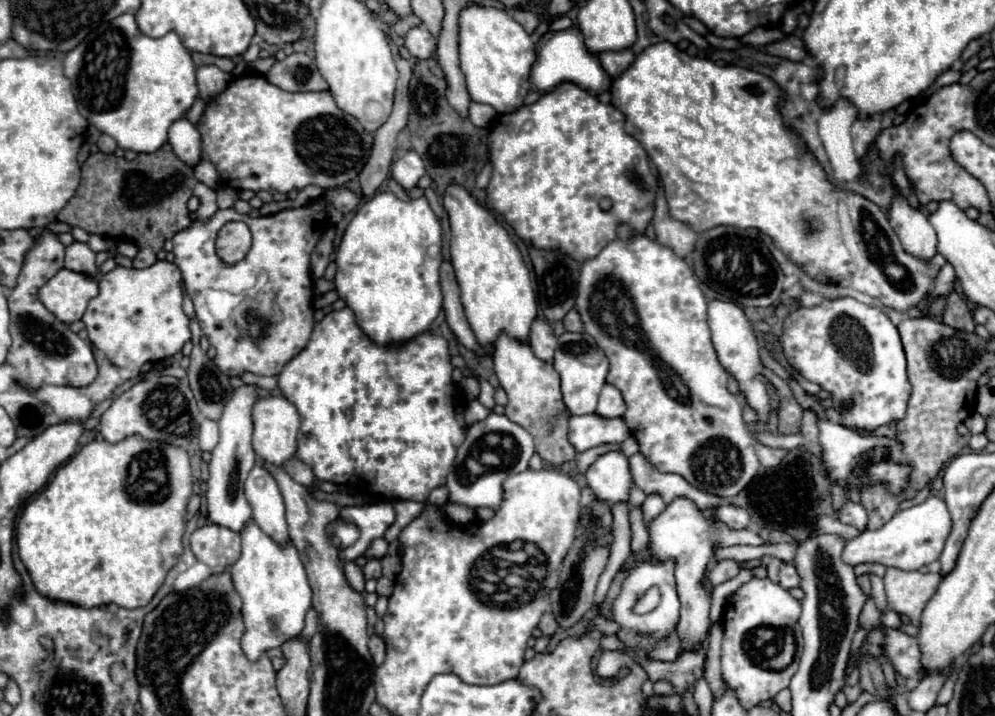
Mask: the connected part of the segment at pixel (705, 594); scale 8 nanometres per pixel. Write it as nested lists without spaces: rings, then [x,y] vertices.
[[[676,498],[672,504],[666,506],[666,510],[650,524],[650,546],[652,546],[652,558],[674,558],[676,560],[676,584],[678,584],[678,596],[680,596],[680,622],[678,622],[678,638],[684,650],[694,650],[698,644],[704,644],[708,638],[708,630],[712,626],[710,622],[710,592],[706,590],[704,572],[706,564],[712,560],[712,542],[704,538],[704,532],[708,530],[708,522],[704,514],[690,502],[688,498]]]

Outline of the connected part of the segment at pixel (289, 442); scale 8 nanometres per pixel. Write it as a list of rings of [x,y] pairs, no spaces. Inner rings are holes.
[[[272,396],[272,398],[260,398],[254,404],[252,410],[254,416],[254,436],[252,436],[252,446],[258,454],[258,458],[262,458],[264,462],[272,464],[272,466],[282,466],[286,460],[296,456],[296,434],[300,428],[300,418],[298,418],[298,410],[292,402],[288,402],[284,396]]]

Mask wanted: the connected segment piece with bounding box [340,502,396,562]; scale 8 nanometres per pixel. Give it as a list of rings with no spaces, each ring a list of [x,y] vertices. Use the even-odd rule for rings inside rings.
[[[378,502],[370,506],[344,506],[340,510],[340,520],[354,524],[360,530],[358,542],[340,550],[340,562],[348,562],[364,556],[372,540],[384,536],[384,532],[394,524],[396,512],[390,502]]]

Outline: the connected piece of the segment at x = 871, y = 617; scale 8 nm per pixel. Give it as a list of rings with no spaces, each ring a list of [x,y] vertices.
[[[868,600],[866,606],[864,606],[864,610],[862,610],[862,614],[860,614],[860,626],[872,630],[878,624],[880,624],[880,610],[876,608],[876,604],[872,600]]]

